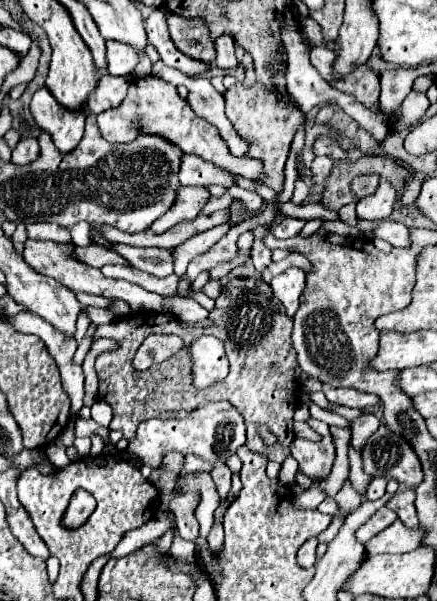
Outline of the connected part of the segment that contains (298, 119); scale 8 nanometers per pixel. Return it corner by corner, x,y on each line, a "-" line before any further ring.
249,68
245,71
245,79
232,86
232,94
229,94
229,90
225,92
225,106
227,118
233,122
235,130
251,142
247,156
259,158
265,164
263,184
279,192
283,188
283,166
289,154
289,146
297,128
305,124
305,114
279,106
277,97
256,81
254,70

